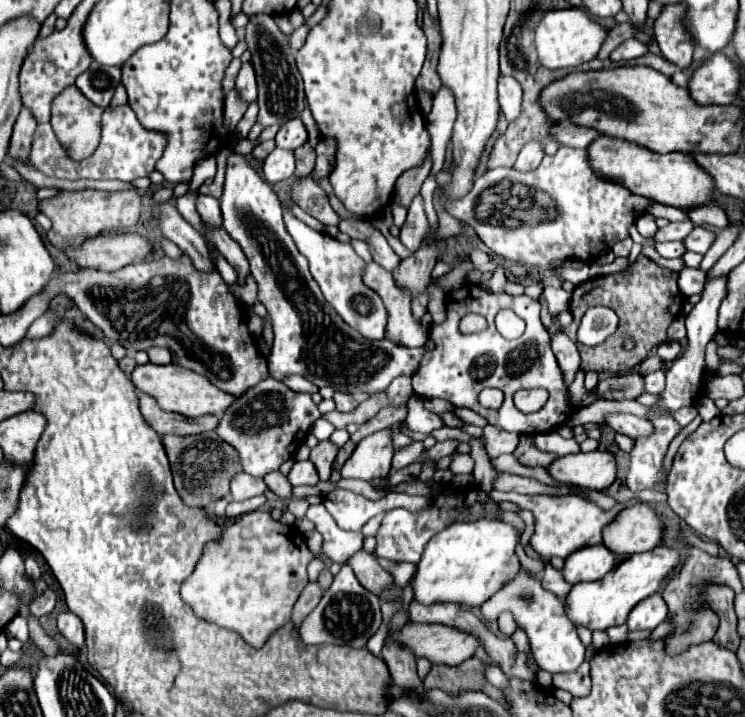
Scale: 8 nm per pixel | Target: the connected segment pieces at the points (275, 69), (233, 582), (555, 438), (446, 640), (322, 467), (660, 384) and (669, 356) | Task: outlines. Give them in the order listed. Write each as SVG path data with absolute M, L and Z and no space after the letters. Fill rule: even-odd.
M250 15L250 21L246 25L246 45L252 53L252 67L256 71L258 81L258 123L262 127L276 125L276 117L300 117L300 113L306 107L304 97L304 85L296 67L296 49L290 47L290 37L284 35L274 19L270 15Z
M252 511L236 519L230 527L226 527L218 543L208 543L208 549L204 549L204 555L196 571L182 585L182 599L202 619L238 631L246 643L250 643L252 647L262 647L270 637L270 633L282 627L290 619L296 599L300 597L302 589L308 585L306 565L312 559L314 555L306 547L306 541L300 531L272 519L268 511Z
M556 430L535 435L534 442L537 448L544 452L556 453L556 455L568 455L578 453L580 447L574 439L564 439Z
M408 623L394 635L394 639L410 647L416 657L428 657L432 663L444 665L460 665L474 657L480 647L480 639L476 635L438 623Z
M328 439L320 441L312 451L310 451L310 461L314 463L320 481L330 481L330 473L332 473L332 463L336 459L338 447L332 445Z
M654 371L644 377L644 391L646 393L660 393L664 389L664 371Z
M664 341L664 343L656 349L656 353L658 353L658 357L660 357L662 361L672 361L672 359L676 359L676 355L680 355L680 351L682 351L682 347L680 347L680 343L676 343L676 341Z

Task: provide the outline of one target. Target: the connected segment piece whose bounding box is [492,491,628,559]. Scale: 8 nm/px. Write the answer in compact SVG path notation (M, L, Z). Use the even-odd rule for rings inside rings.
M492 491L492 497L496 501L512 501L520 509L528 509L534 513L536 519L536 531L530 539L532 549L542 557L562 557L566 559L570 553L588 547L588 545L600 545L604 529L614 523L618 513L628 507L628 503L616 503L614 509L604 511L598 505L578 497L578 495L520 495L520 493L502 493Z

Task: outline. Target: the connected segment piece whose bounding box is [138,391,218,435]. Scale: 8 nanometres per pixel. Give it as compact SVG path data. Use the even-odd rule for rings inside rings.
M138 391L138 399L140 399L140 411L144 415L144 419L160 433L172 433L172 435L198 435L198 433L206 433L206 431L216 431L218 427L218 417L214 415L204 415L200 419L188 419L180 413L168 413L164 411L156 399L152 399L150 395Z

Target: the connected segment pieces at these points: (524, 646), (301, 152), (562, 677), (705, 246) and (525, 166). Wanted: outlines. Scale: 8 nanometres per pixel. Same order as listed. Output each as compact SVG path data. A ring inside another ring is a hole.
M520 625L516 627L516 631L514 631L514 635L512 635L512 641L514 641L514 645L516 645L518 651L522 651L522 653L528 653L528 651L530 651L528 637L526 637L526 633L524 633L524 629L522 629Z
M306 143L304 147L298 147L296 151L294 151L294 155L296 155L296 171L294 171L294 177L304 177L304 175L308 175L308 173L312 173L312 169L314 169L314 151L310 149L310 145Z
M582 663L572 673L554 673L554 687L570 691L574 697L584 697L590 693L590 665Z
M694 227L694 231L692 231L682 243L684 243L686 251L694 251L694 253L704 255L704 253L710 249L714 237L716 237L716 235L714 235L712 231L706 231L706 229L702 229L702 227Z
M532 139L530 143L526 143L526 145L522 147L522 151L520 151L514 167L516 167L518 171L534 171L534 169L540 165L542 157L544 157L544 149L542 149L540 141Z

